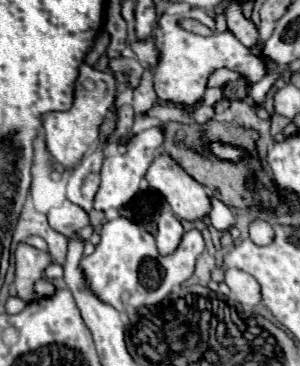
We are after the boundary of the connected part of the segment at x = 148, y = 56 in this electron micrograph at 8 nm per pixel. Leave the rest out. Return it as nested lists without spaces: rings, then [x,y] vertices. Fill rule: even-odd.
[[[148,38],[148,40],[144,40],[144,42],[132,40],[132,42],[128,42],[128,46],[132,48],[132,52],[136,54],[136,58],[138,58],[140,62],[146,62],[146,64],[150,64],[150,66],[156,64],[156,46],[154,46],[152,38]]]

